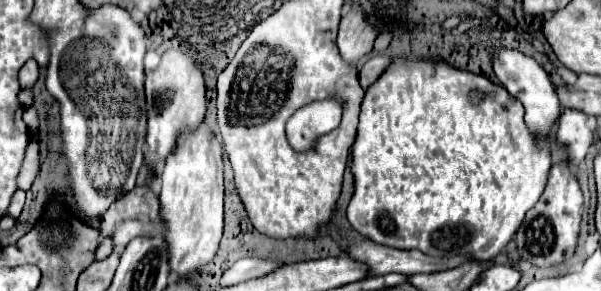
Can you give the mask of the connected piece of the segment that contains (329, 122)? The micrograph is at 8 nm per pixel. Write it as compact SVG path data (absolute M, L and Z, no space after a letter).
M327 98L299 108L286 124L286 135L291 147L297 151L309 149L323 134L333 132L341 124L341 102Z

